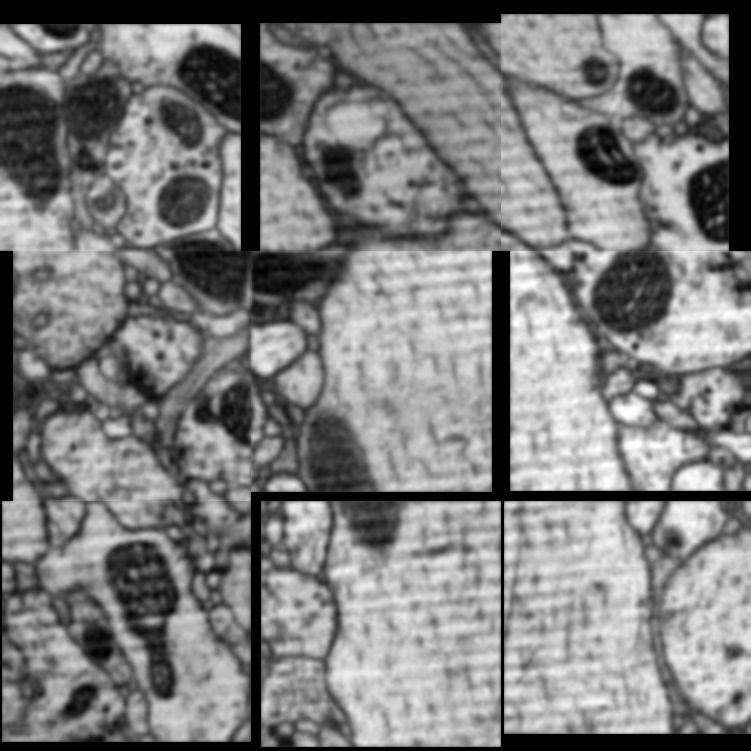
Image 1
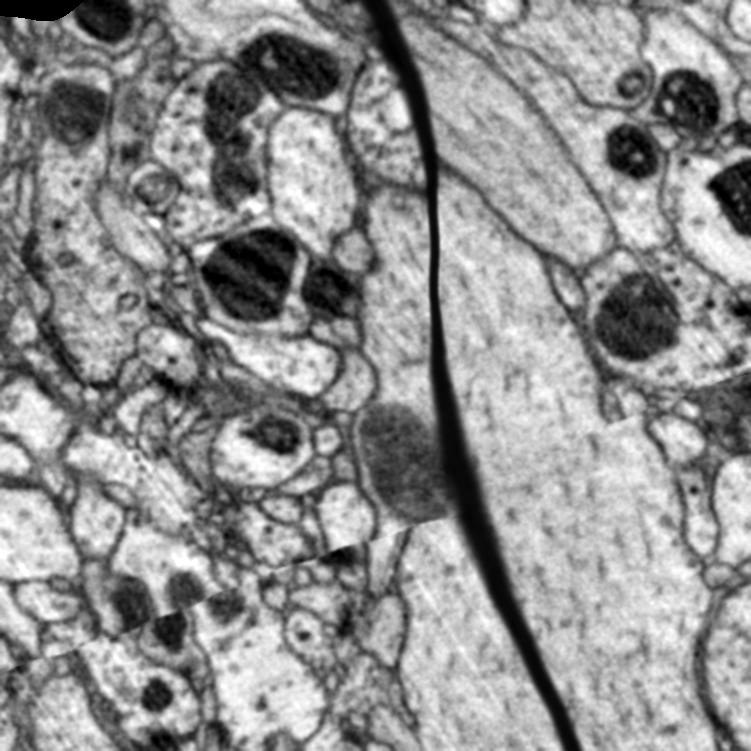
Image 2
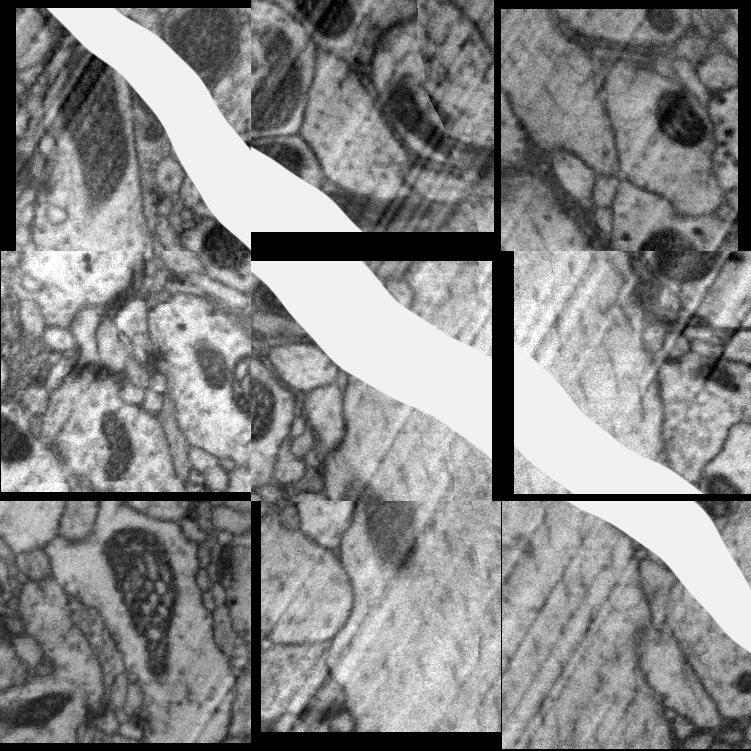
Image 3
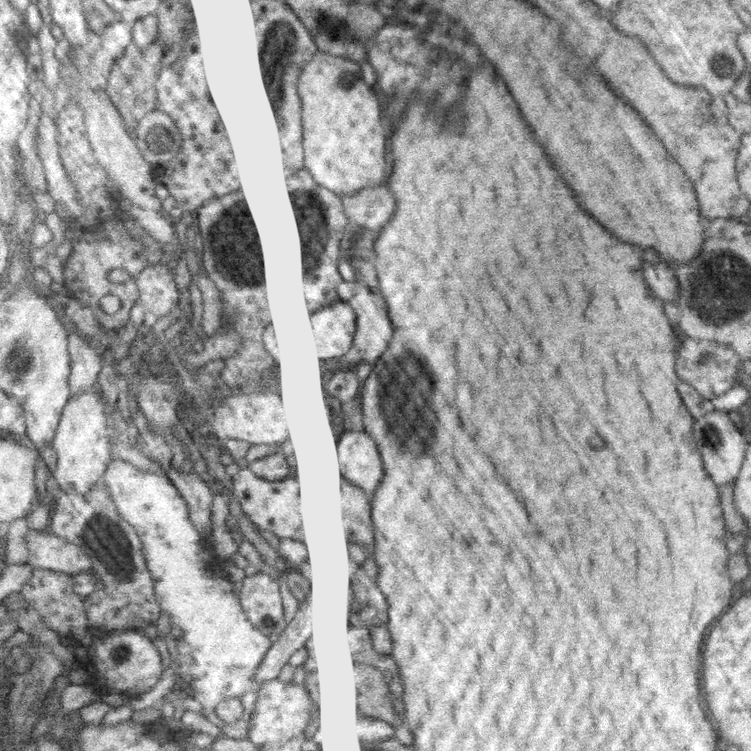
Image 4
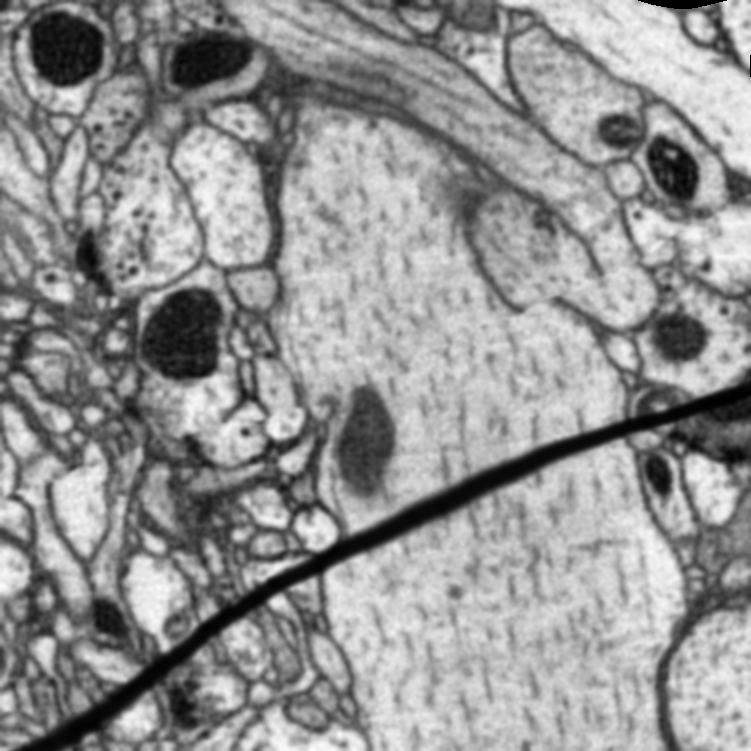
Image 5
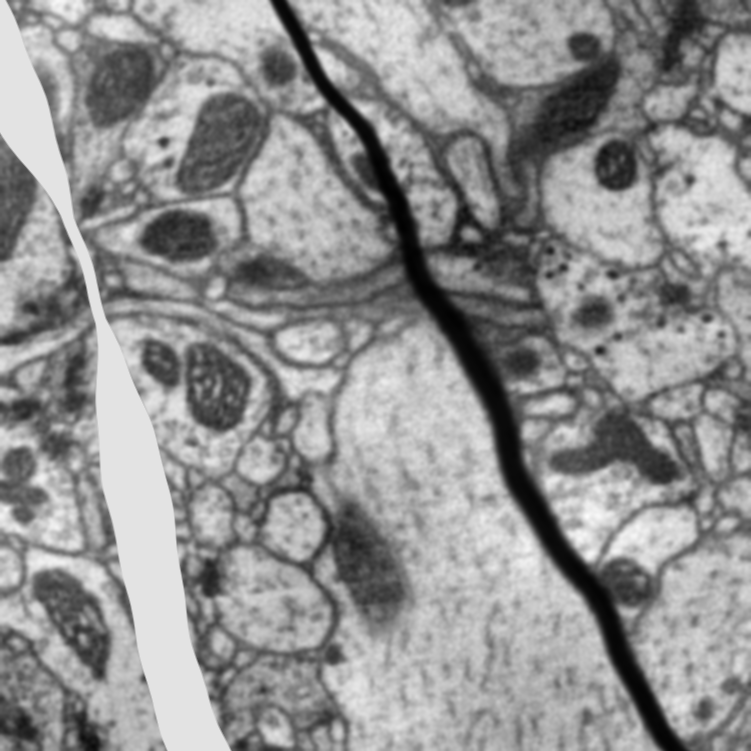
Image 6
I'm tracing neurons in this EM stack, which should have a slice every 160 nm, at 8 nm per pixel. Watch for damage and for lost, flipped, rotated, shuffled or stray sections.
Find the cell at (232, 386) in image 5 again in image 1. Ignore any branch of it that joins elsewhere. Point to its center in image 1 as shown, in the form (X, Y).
(223, 259)

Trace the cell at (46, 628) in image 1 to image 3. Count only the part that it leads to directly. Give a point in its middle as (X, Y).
(32, 732)

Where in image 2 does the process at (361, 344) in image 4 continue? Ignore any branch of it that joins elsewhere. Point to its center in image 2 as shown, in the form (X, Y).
(359, 383)

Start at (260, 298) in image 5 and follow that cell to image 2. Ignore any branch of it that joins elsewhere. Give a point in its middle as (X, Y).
(354, 252)

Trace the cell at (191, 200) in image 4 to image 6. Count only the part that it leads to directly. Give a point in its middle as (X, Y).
(201, 128)

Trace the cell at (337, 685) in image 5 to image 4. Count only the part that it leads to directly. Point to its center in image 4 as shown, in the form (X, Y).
(371, 612)

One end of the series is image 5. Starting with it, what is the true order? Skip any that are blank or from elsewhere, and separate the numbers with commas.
5, 4, 2, 1, 3, 6

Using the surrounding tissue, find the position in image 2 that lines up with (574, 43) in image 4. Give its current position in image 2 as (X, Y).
(485, 79)

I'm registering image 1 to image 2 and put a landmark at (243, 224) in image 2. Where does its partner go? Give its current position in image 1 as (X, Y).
(184, 235)

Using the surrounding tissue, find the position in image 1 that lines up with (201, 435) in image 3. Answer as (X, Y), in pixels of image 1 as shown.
(192, 462)

